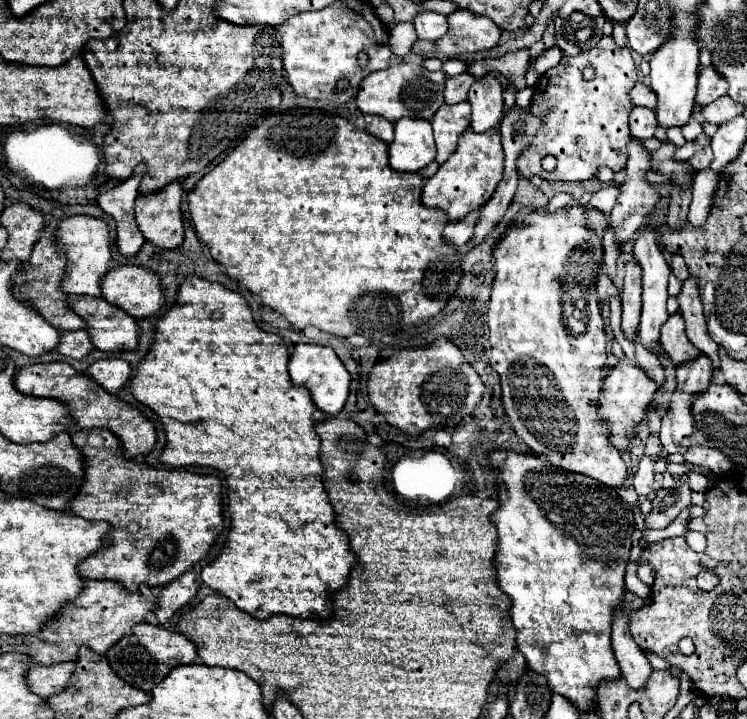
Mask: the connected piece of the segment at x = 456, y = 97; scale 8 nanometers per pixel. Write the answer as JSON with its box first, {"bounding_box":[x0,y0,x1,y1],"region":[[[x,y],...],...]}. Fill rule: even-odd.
{"bounding_box":[444,72,476,104],"region":[[[468,72],[460,74],[460,76],[450,76],[446,78],[446,88],[444,88],[444,100],[450,102],[450,104],[456,104],[456,102],[462,102],[466,100],[468,96],[468,90],[470,86],[476,82],[476,78]]]}

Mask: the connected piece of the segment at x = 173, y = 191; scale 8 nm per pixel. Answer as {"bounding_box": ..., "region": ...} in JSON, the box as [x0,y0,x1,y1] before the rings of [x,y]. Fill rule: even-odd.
{"bounding_box":[136,182,184,248],"region":[[[172,182],[158,192],[136,198],[136,222],[144,238],[160,248],[176,248],[184,238],[182,182]]]}

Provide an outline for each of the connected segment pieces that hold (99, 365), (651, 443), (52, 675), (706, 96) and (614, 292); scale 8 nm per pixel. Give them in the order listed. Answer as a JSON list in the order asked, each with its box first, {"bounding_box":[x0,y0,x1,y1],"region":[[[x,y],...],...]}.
[{"bounding_box":[88,358,130,394],"region":[[[104,358],[88,368],[88,376],[92,376],[110,394],[116,394],[124,386],[124,382],[130,378],[130,372],[130,364],[120,358]]]},{"bounding_box":[644,434,660,460],"region":[[[650,434],[648,444],[646,444],[646,452],[644,452],[644,460],[654,460],[658,452],[660,452],[660,440],[658,440],[658,434]]]},{"bounding_box":[28,662,74,698],"region":[[[58,662],[52,666],[36,664],[32,670],[28,670],[28,684],[34,694],[50,698],[66,690],[72,674],[74,674],[74,662]]]},{"bounding_box":[696,64,728,106],"region":[[[710,64],[710,66],[700,70],[700,76],[698,76],[698,96],[696,96],[696,102],[700,106],[706,106],[706,104],[714,102],[716,98],[724,96],[726,92],[728,92],[728,84],[718,74],[714,64]]]},{"bounding_box":[596,274,622,302],"region":[[[600,274],[596,290],[598,290],[598,300],[600,300],[600,302],[604,302],[604,300],[608,300],[608,298],[612,298],[612,296],[620,296],[620,294],[622,294],[622,292],[616,288],[616,284],[614,284],[606,274]]]}]

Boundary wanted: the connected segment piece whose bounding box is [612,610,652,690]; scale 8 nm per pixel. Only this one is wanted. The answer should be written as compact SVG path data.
M622 610L616 612L614 616L614 626L612 626L612 648L616 654L616 660L622 668L622 676L626 678L628 686L632 690L644 690L646 682L652 674L652 666L642 652L642 648L634 642L630 630L628 630L628 618L624 616Z

